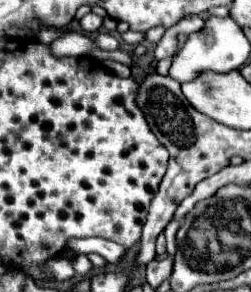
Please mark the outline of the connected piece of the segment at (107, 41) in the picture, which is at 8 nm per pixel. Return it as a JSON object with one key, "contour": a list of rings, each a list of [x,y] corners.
{"contour":[[[99,33],[95,37],[95,45],[103,51],[115,51],[119,47],[119,39],[115,35],[109,35],[109,33]]]}

